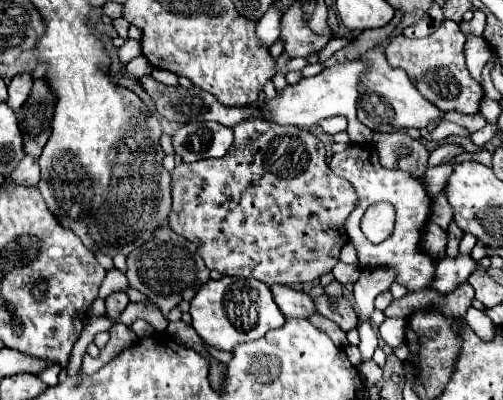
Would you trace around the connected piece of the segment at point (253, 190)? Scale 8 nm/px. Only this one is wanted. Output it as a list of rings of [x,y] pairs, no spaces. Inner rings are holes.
[[[246,119],[242,123],[236,123],[232,127],[234,131],[234,143],[230,151],[220,159],[202,159],[196,163],[180,163],[172,171],[172,211],[170,211],[170,227],[174,233],[182,235],[190,243],[196,245],[198,253],[202,255],[204,263],[210,269],[220,271],[222,275],[236,275],[244,279],[260,279],[268,285],[296,285],[296,283],[310,283],[316,281],[322,273],[332,271],[332,267],[338,261],[338,253],[342,245],[348,241],[348,235],[344,231],[344,219],[352,213],[352,207],[356,205],[356,191],[352,191],[352,185],[346,179],[340,179],[334,175],[326,163],[326,149],[324,143],[314,137],[310,131],[304,131],[300,127],[280,127],[276,123],[266,123],[260,119]]]

